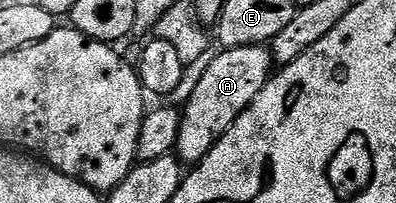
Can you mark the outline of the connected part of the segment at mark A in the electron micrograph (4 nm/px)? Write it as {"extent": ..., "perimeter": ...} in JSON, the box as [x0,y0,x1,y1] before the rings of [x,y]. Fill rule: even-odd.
{"extent":[175,46,274,165],"perimeter":[[[267,46],[229,47],[219,53],[221,55],[213,54],[203,64],[204,72],[193,85],[188,104],[182,107],[175,154],[184,165],[203,161],[206,153],[210,153],[212,146],[228,132],[236,118],[252,104],[254,97],[262,93],[274,74],[272,52]]]}

